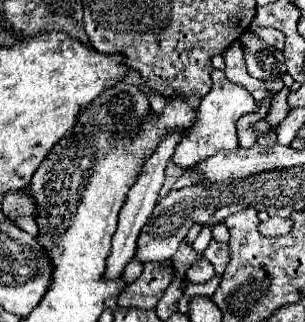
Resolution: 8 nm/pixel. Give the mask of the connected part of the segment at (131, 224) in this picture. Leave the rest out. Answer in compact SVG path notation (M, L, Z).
M169 132L169 136L165 136L165 140L161 140L161 144L157 144L157 148L153 150L153 156L149 156L149 160L145 160L143 168L141 168L141 176L137 178L137 184L133 184L133 188L129 190L129 196L127 196L127 204L123 204L121 212L119 212L119 222L117 222L117 230L113 234L113 244L111 244L111 254L107 258L107 270L103 274L105 280L117 280L125 266L133 260L135 256L135 248L137 248L137 236L143 228L143 224L147 222L147 218L151 216L155 204L157 204L157 198L159 198L159 190L163 188L163 180L165 180L165 166L177 146L177 142L181 140L183 132Z

